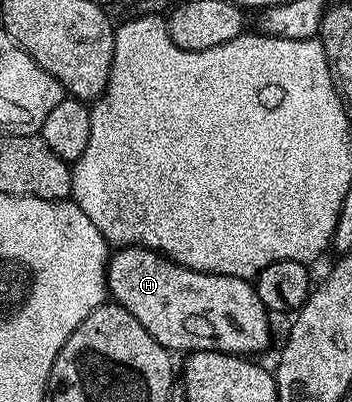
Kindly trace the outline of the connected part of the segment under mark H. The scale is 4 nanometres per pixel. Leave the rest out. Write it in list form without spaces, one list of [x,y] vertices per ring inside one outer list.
[[[123,246],[109,255],[106,288],[117,305],[132,312],[148,333],[171,352],[219,350],[222,354],[258,356],[254,354],[270,342],[271,315],[244,278],[189,270],[156,250]]]

